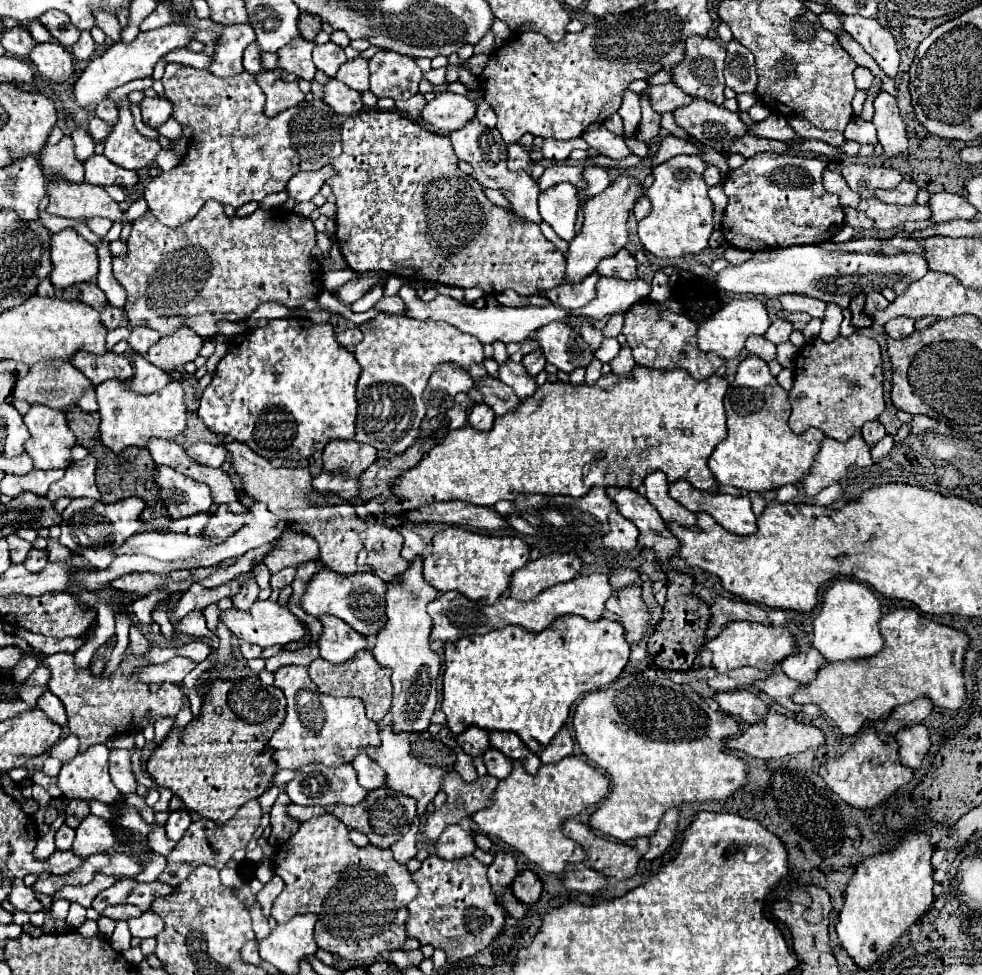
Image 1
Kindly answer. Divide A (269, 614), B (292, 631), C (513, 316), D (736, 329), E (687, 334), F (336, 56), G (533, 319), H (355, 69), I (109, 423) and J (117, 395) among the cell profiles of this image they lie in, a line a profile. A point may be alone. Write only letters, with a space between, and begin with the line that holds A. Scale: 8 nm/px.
A B
C G
D
E
F
H
I J

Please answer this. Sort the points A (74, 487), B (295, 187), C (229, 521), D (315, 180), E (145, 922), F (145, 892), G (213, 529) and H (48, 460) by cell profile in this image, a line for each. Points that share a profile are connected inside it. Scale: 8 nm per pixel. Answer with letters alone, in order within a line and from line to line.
A
B D
C G
E
F
H

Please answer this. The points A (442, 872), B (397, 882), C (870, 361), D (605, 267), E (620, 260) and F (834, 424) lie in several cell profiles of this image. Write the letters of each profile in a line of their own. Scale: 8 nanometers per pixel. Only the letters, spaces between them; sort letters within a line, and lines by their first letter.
A
B
C F
D E

